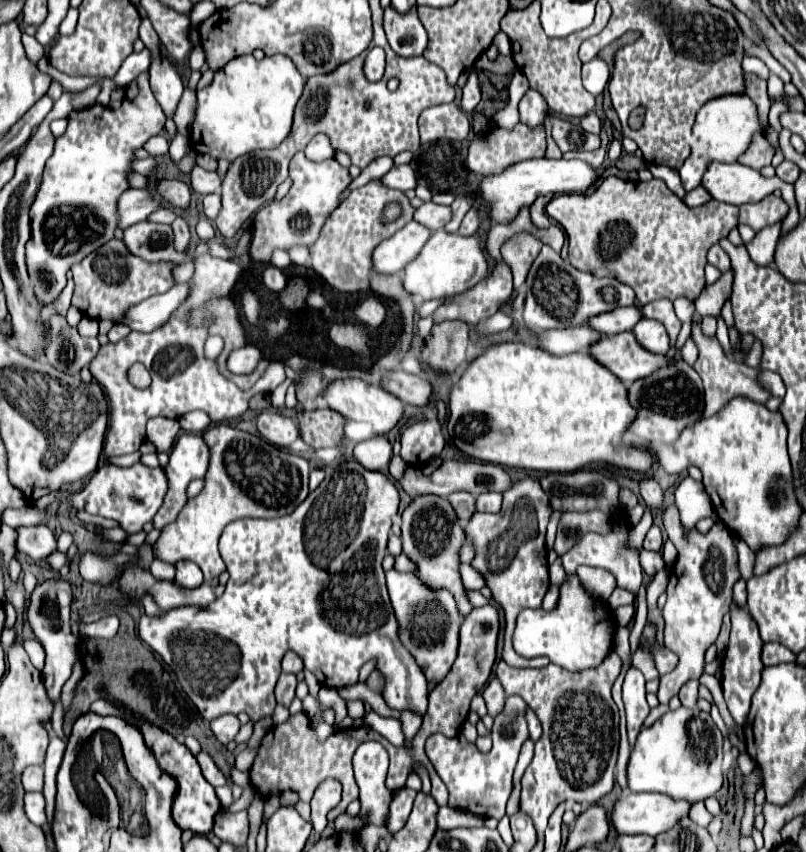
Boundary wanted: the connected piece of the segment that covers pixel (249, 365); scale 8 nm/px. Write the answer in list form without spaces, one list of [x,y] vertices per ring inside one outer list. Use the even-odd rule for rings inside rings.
[[[246,345],[240,349],[234,349],[228,359],[226,359],[226,367],[232,373],[250,373],[254,371],[256,363],[262,359],[260,351],[254,345]]]

